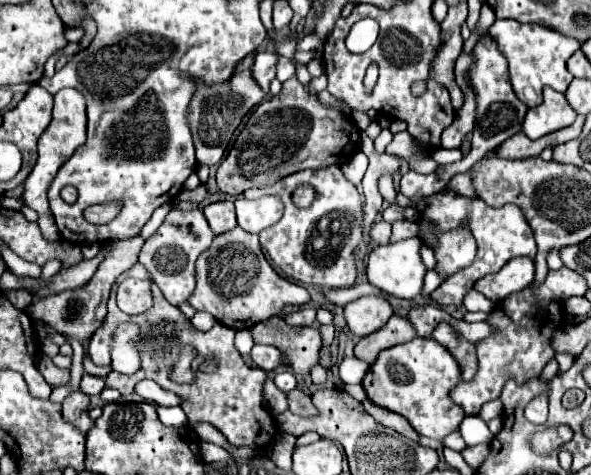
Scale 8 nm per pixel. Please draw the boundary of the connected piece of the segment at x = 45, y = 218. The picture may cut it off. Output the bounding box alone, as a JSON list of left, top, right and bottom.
[21,88,87,240]

